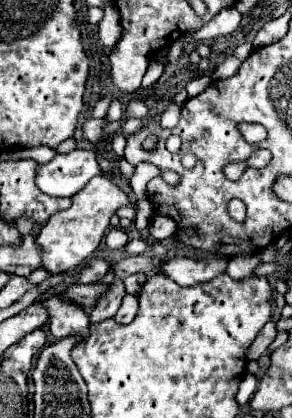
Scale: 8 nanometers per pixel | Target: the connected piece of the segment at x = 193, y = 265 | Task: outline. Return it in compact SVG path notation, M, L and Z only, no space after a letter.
M220 254L208 260L172 258L164 262L162 272L166 272L166 276L170 276L180 286L194 286L194 284L210 282L212 278L226 272L226 258Z

